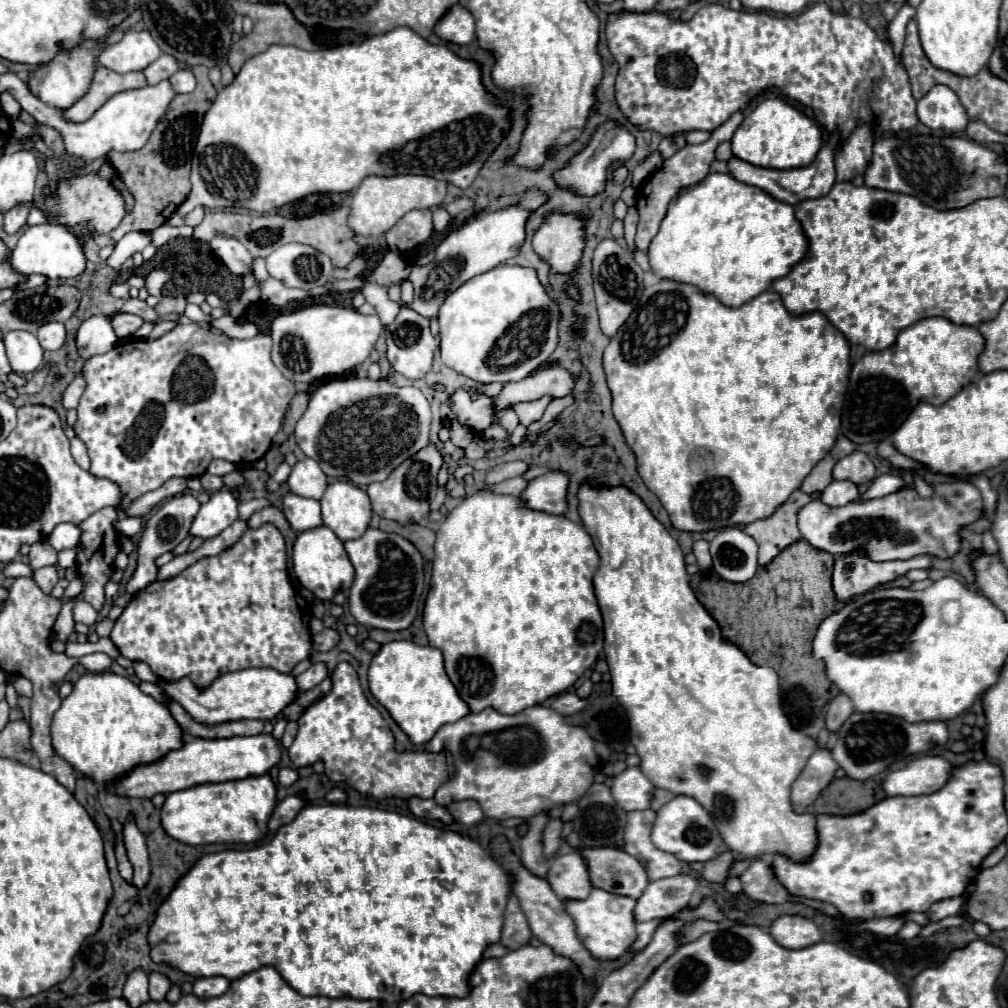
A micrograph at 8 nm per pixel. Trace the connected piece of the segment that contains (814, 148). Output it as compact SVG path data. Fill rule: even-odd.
M767 97L743 119L741 127L735 131L731 139L731 149L737 159L747 161L755 167L795 169L807 167L821 149L821 143L823 135L813 119L809 119L807 115L803 115L779 97Z

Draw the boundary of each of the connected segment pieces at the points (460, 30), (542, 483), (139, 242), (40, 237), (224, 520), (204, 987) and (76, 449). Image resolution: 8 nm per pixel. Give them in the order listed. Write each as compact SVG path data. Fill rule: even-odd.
M461 5L451 7L443 19L435 25L435 35L443 41L457 43L457 45L467 45L475 37L475 21L473 15L463 9Z
M545 473L527 483L527 487L519 495L519 501L525 503L527 509L563 515L567 509L565 505L567 483L569 479L563 473Z
M127 233L117 245L115 245L115 251L113 255L107 259L107 265L113 267L115 271L121 271L121 265L137 251L143 251L147 247L147 243L151 241L151 235L149 233Z
M43 223L37 227L27 227L17 241L17 247L11 251L9 263L13 271L21 275L45 275L47 279L65 279L65 277L77 277L85 271L85 253L81 251L77 237L63 225Z
M227 489L215 491L211 499L205 505L201 505L197 517L193 519L189 535L213 539L223 529L227 529L235 519L237 519L237 499Z
M201 977L193 985L193 995L199 999L211 999L217 995L223 995L229 987L229 979L225 977Z
M73 437L73 439L71 439L71 453L73 453L73 459L77 461L77 465L79 465L81 469L89 469L87 447L85 447L85 443L83 443L79 437Z

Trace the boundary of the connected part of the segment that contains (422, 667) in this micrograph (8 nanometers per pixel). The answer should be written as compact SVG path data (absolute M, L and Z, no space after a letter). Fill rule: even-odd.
M391 641L381 645L369 665L369 691L415 745L427 743L441 725L453 723L469 713L467 703L459 697L445 673L443 653L413 641Z

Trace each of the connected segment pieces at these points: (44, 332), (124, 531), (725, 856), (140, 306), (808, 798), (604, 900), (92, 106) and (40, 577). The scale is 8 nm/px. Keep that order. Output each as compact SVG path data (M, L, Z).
M45 323L45 327L41 327L37 331L37 339L39 339L41 347L47 349L47 351L61 349L61 345L65 343L65 327L63 327L63 323Z
M139 515L139 517L129 517L129 519L125 519L125 521L121 521L119 525L117 525L117 531L121 533L121 535L127 535L127 537L133 537L133 535L139 535L141 531L143 531L143 515Z
M725 851L721 855L717 855L715 859L711 861L705 861L705 863L691 863L691 869L695 873L699 873L703 879L711 881L711 883L721 883L725 879L725 873L727 873L727 867L731 865L733 861L733 853L731 851Z
M129 299L123 307L121 307L121 311L127 311L127 313L133 313L133 315L139 315L141 319L145 319L145 321L149 321L149 323L155 323L157 321L157 311L153 309L153 307L149 307L145 301L141 301L141 299Z
M817 749L809 757L805 769L799 773L799 777L791 787L793 811L805 813L811 807L811 803L817 799L817 795L829 785L835 769L837 769L837 763L833 761L831 751Z
M593 889L591 895L583 901L573 901L573 899L565 901L565 909L575 921L577 937L595 959L617 959L631 947L631 943L635 941L633 907L635 907L635 899L613 895L601 889Z
M97 67L93 81L89 85L89 91L69 109L63 109L63 117L73 121L73 123L83 123L87 121L107 99L111 99L115 93L119 91L127 91L127 89L137 89L137 87L145 87L145 77L141 71L135 73L115 73L111 69L105 67Z
M51 565L51 567L43 567L43 569L37 569L33 573L33 579L35 583L39 585L39 589L47 595L51 595L51 589L55 587L55 583L59 581L59 575L57 575L57 569Z

